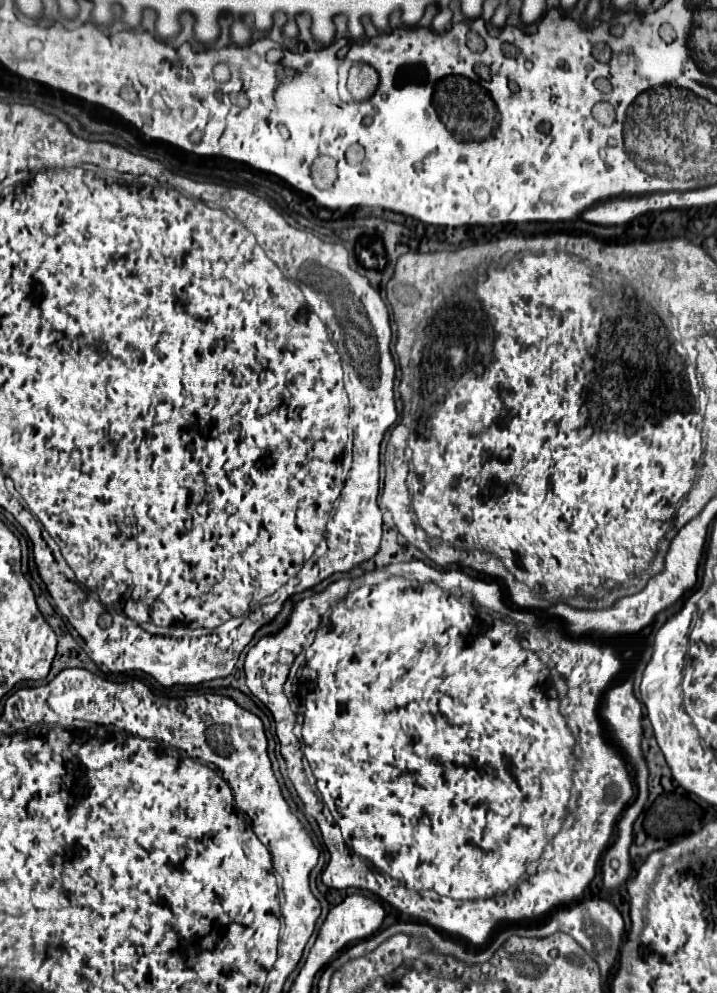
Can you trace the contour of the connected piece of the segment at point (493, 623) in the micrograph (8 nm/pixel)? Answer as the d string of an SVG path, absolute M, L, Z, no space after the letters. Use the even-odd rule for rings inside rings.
M411 561L411 562L406 562L406 563L400 563L400 564L398 564L398 565L397 565L397 564L396 564L396 568L395 568L395 567L394 567L394 568L392 568L392 567L391 567L391 566L388 566L388 567L386 567L386 569L376 569L376 573L366 573L366 575L364 575L364 577L360 577L360 579L340 579L340 581L336 581L336 583L332 583L332 585L328 585L328 589L326 589L326 591L322 591L322 593L318 593L318 595L314 595L314 597L308 597L308 598L305 598L305 599L302 599L302 600L300 600L300 601L299 601L299 602L298 602L298 603L296 603L296 604L295 604L295 606L294 606L294 609L293 609L293 611L292 611L292 614L291 614L291 616L290 616L290 619L289 619L289 623L288 623L288 625L286 625L286 627L284 627L284 629L282 629L282 631L280 631L280 633L278 633L278 635L274 635L274 637L263 637L263 638L261 638L261 639L260 639L260 640L259 640L259 641L258 641L258 643L256 643L256 645L254 645L254 647L252 647L252 649L250 649L250 651L248 651L248 653L246 653L246 659L244 659L244 673L246 673L246 685L248 685L248 689L250 689L250 693L252 693L252 697L254 697L254 699L258 699L258 701L262 701L262 703L264 703L264 705L266 705L266 707L268 707L268 709L270 709L270 713L272 713L272 717L273 717L273 718L274 718L274 723L276 723L276 735L278 735L278 739L280 739L280 747L282 747L282 757L284 757L284 759L286 759L286 765L288 765L288 777L290 777L290 781L292 781L292 785L294 785L294 789L296 789L296 793L298 793L298 797L300 797L300 799L302 799L302 803L304 803L304 807L306 807L306 813L310 813L310 815L312 815L312 817L314 817L314 819L316 819L316 823L320 823L320 829L322 829L322 835L324 835L324 845L326 845L326 849L328 849L328 851L330 851L330 863L328 863L328 865L326 865L326 869L324 869L324 871L322 871L322 883L324 883L324 885L326 885L326 887L334 887L334 889L346 889L346 887L358 887L358 889L366 889L366 891L372 891L372 893L376 893L376 895L378 895L378 897L380 897L380 899L384 899L384 901L388 901L388 903L390 903L390 905L392 905L392 907L396 907L396 909L398 909L398 911L402 911L402 913L406 913L406 915L410 915L410 917L414 917L414 919L416 919L416 921L424 921L424 923L428 923L428 925L432 925L432 927L436 927L436 929L440 929L440 931L442 931L442 933L446 933L446 935L460 935L460 937L462 937L462 939L466 939L466 941L468 941L468 943L470 943L470 945L482 945L482 943L486 943L486 941L488 941L488 939L490 939L490 935L492 935L492 933L494 933L494 925L496 925L496 923L500 923L500 921L522 921L522 919L530 919L530 921L532 921L532 919L534 919L534 917L544 917L544 915L546 915L546 913L548 913L548 911L550 911L550 909L554 909L554 907L556 907L556 905L558 905L558 907L560 907L560 905L568 905L568 903L572 903L572 901L576 901L576 899L580 899L580 897L582 897L582 893L584 893L584 889L586 889L586 887L588 887L588 885L590 885L590 881L592 881L592 879L594 879L594 875L596 875L596 865L598 865L598 861L600 861L600 857L602 857L602 851L604 851L604 849L606 849L606 847L608 847L608 845L610 845L610 841L612 841L612 833L614 833L614 827L616 827L616 821L618 821L618 819L620 819L620 815L622 815L622 811L624 811L624 807L626 807L626 805L628 805L628 803L630 803L630 799L632 799L632 797L634 797L634 783L632 783L632 779L630 779L630 773L628 773L628 767L626 767L626 761L624 761L624 757L622 757L622 755L620 755L620 751L618 751L618 749L616 749L616 747L614 747L614 745L612 745L612 743L610 743L610 741L608 741L608 739L606 739L606 733L604 733L604 727L602 727L602 723L600 723L600 717L598 717L598 711L596 711L596 709L598 709L598 703L600 703L600 697L602 697L602 693L604 693L604 691L606 691L606 689L608 689L608 683L610 683L610 681L612 681L612 679L614 679L614 676L615 676L615 675L616 675L616 674L615 674L615 673L618 673L618 671L620 671L620 667L622 667L622 663L620 663L620 659L618 659L618 655L616 655L616 651L614 651L614 649L612 649L612 647L608 647L608 645L604 645L604 643L600 643L600 641L592 641L592 639L586 639L586 637L580 637L580 639L576 639L576 637L568 637L568 635L566 635L566 633L564 633L564 631L562 631L562 627L560 627L560 623L558 623L558 621L552 621L552 619L550 619L550 621L546 621L546 619L538 619L538 617L536 617L536 615L534 615L534 613L530 613L530 611L522 611L522 609L512 609L512 607L510 607L510 605L506 605L506 603L504 603L504 597L502 597L502 589L500 589L500 587L498 587L498 585L496 585L496 583L492 583L492 581L482 581L482 579L474 579L474 577L470 577L470 575L466 575L466 573L462 573L462 571L446 571L446 573L440 573L440 571L434 571L434 569L432 569L432 567L430 567L430 565L426 565L426 563L420 563L420 561ZM378 575L382 575L382 577L380 577L380 579L382 579L382 581L384 581L384 579L388 579L388 581L384 581L384 583L380 583L380 585L374 585L374 587L366 587L366 583L378 583L378 581L380 581L380 579L378 579ZM438 585L442 585L442 589L446 589L446 591L450 591L450 589L460 589L460 587L462 587L462 585L464 585L464 587L462 587L462 591L460 591L460 593L466 593L466 597L470 597L470 601L474 601L474 603L476 603L476 605L482 605L482 607L484 607L484 609L482 609L482 607L476 607L476 605L474 605L474 603L470 603L470 601L468 601L468 599L466 599L466 597L462 597L462 595L452 595L452 593L444 593L444 591L442 591L442 589L440 589L440 587L438 587ZM332 607L334 607L334 611L332 611L332 617L330 617L330 623L328 623L328 625L326 625L326 627L322 627L322 629L320 629L320 631L318 631L318 633L316 633L316 629L319 629L319 627L320 627L320 621L321 621L321 619L322 619L322 615L324 615L324 613L326 613L326 611L330 611L330 609L332 609ZM488 609L490 609L490 611L494 611L494 613L500 613L500 615L502 615L502 617L506 617L506 621L518 621L518 625L524 625L524 631L522 631L522 633L526 633L526 641L530 641L530 649L538 649L538 653L546 653L546 655L548 655L548 657L550 657L550 661L552 661L552 667L556 667L556 671L558 671L558 673L560 673L560 675L562 675L562 679L564 679L564 681L566 681L566 685L568 685L568 699L570 699L570 707L572 707L572 715L574 715L574 721L576 721L576 725L578 725L578 731L580 731L580 733L578 733L578 743L580 743L580 755L578 755L578 761L576 761L576 759L574 759L574 755L572 755L572 751L574 751L574 735L572 735L572 731L570 731L570 729L568 729L568 727L566 727L566 721L564 721L564 717L562 717L562 715L560 715L560 713L558 713L558 695L556 695L556 691L554 691L554 687L552 687L552 683L550 683L550 675L548 675L548 669L546 669L546 663L542 663L542 661L540 661L540 659L538 659L538 655L536 655L536 653L532 653L532 651L526 651L526 649L522 649L522 647L520 647L520 633L518 633L518 631L516 631L516 627L514 627L514 625L512 625L512 623L504 623L504 621L500 621L500 619L498 619L498 617L494 617L494 615L492 615L492 613L490 613L490 611L488 611ZM302 649L306 649L306 659L304 659L304 665L302 665L302 669L300 669L300 671L298 671L298 681L296 681L296 683L294 683L294 703L296 703L296 705L298 705L298 715L294 715L294 711L292 711L292 707L290 707L290 701L288 701L288 697L286 697L286 695L284 695L284 683L286 683L286 679L288 679L288 673L290 673L290 667L292 667L292 663L294 663L294 659L296 659L296 657L298 657L298 653L300 653L300 651L302 651ZM296 719L298 719L298 723L300 723L300 725L302 725L302 737L304 737L304 743L306 743L306 745L308 745L308 747L306 747L306 749L304 749L304 753L302 753L302 745L300 745L300 741L298 741L298 737L296 737L296 735L294 735L294 725L296 725ZM436 769L446 769L446 777L436 777ZM572 771L574 771L574 791L578 791L578 799L576 799L576 805L574 805L574 801L572 801L572 799L570 799L570 803L568 803L568 797L570 797L570 787L572 787ZM566 809L568 809L568 811L570 811L570 813L572 813L572 815L574 815L574 823L572 823L572 827L570 827L570 829L566 829L566 831L564 831L564 833L558 833L558 831L560 831L560 827L562 827L562 821L564 821L564 819L566 819L566 815L568 815L568 811L566 811ZM402 817L404 817L404 823L406 823L406 825L408 825L408 827L406 827L406 829L396 829L396 825L398 825L398 823L400 823L400 819L402 819ZM536 859L538 859L538 863L536 863L536 871L534 871L534 873L532 873L532 875L526 875L526 877L524 877L524 876L525 876L525 874L526 874L526 865L528 865L528 863L530 863L530 861L536 861ZM500 893L504 893L504 895L502 895L502 897L496 897L496 899L494 899L494 901L468 901L468 903L454 903L454 901L450 901L450 897L452 897L452 899L458 899L458 901L462 901L462 899L484 899L484 897L494 897L494 895L500 895Z

